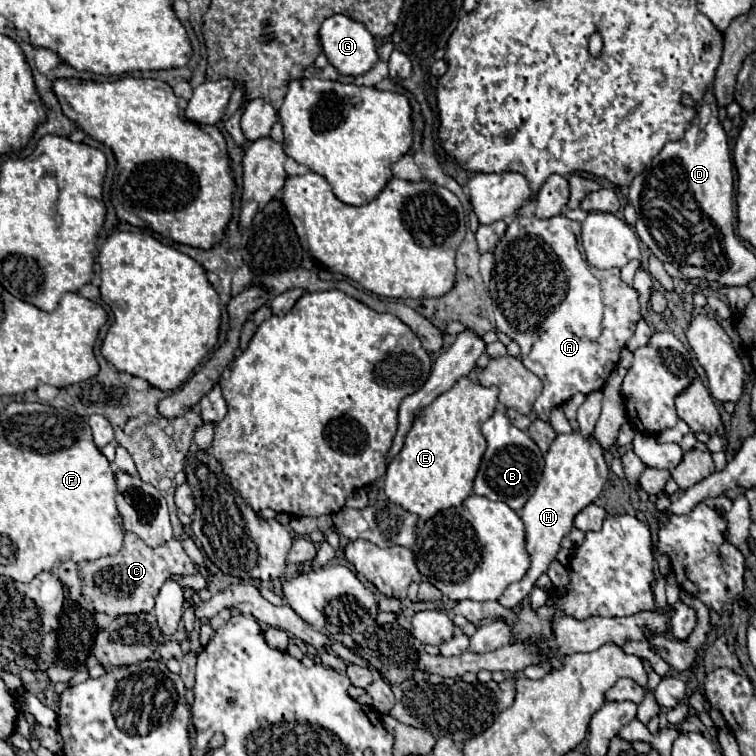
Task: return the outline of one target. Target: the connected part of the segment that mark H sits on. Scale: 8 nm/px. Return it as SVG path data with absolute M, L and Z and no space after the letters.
M580 433L558 435L550 445L550 451L546 453L544 461L546 465L538 487L534 489L526 505L518 511L526 529L526 551L530 555L530 569L518 583L512 583L498 599L498 603L508 609L520 605L530 595L538 577L548 571L550 563L560 551L562 539L574 527L576 513L580 513L600 495L602 485L606 483L608 477L608 465L604 461L602 447L596 441L584 441Z

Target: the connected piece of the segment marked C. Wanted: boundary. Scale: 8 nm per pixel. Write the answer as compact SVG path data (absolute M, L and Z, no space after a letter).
M134 533L124 535L124 545L116 555L102 557L98 561L82 561L78 565L80 565L80 581L82 581L82 601L90 605L94 611L104 613L108 617L150 613L154 609L154 601L164 581L172 577L200 573L200 565L196 565L186 555L186 551L182 549L176 537L152 549L144 541L140 541L140 537L136 537Z

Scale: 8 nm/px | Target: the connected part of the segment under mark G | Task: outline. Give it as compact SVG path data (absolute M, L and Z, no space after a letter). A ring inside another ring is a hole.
M332 15L322 23L320 45L328 63L342 75L364 75L378 61L374 37L346 15Z

